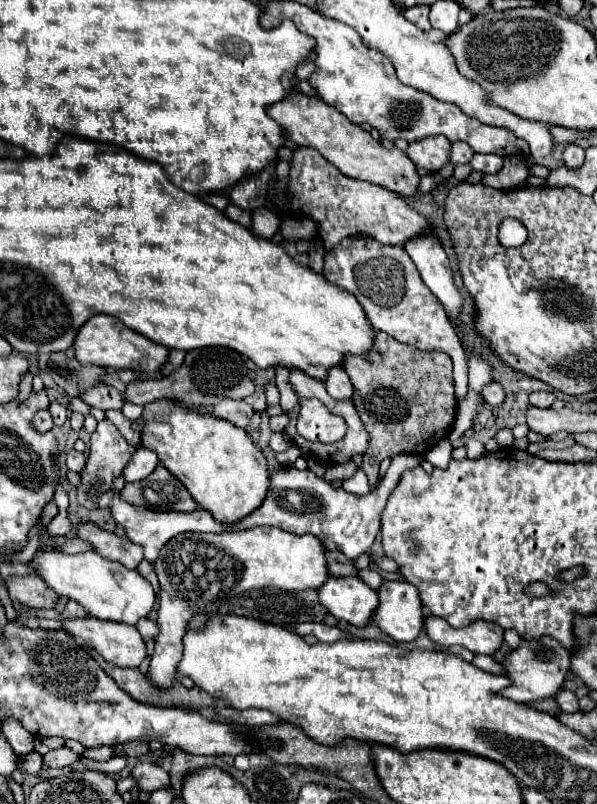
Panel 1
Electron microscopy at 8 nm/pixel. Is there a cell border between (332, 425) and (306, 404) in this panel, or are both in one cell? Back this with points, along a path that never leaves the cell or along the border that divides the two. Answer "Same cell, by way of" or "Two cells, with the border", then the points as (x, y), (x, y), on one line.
Same cell, by way of (318, 415)

